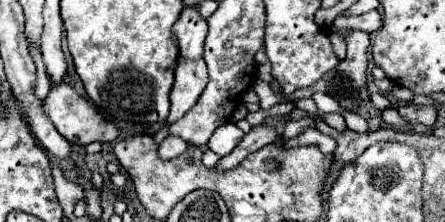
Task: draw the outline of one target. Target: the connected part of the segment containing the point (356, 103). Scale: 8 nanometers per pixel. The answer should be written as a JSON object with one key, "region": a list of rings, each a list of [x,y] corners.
{"region":[[[353,31],[347,39],[347,57],[313,87],[299,89],[286,96],[289,101],[310,98],[316,92],[327,93],[339,101],[345,111],[359,113],[363,101],[361,91],[367,89],[367,47],[369,35]]]}

